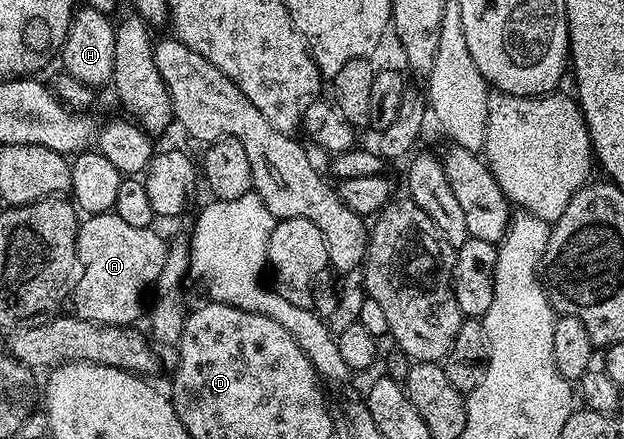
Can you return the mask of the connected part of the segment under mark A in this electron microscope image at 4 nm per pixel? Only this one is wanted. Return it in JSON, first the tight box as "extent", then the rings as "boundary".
{"extent":[72,212,168,326],"boundary":[[[116,212],[111,213],[94,213],[85,216],[80,223],[80,230],[78,231],[78,239],[76,240],[76,259],[78,262],[78,276],[75,278],[76,290],[72,293],[72,301],[76,304],[76,309],[74,309],[75,316],[81,317],[84,320],[93,321],[96,324],[102,325],[118,325],[118,326],[131,326],[132,321],[136,321],[140,316],[145,316],[146,313],[146,301],[144,305],[144,292],[151,290],[156,284],[158,275],[162,271],[162,263],[166,259],[168,254],[168,245],[166,241],[163,241],[158,234],[155,233],[155,228],[149,227],[143,229],[142,227],[130,227],[130,223],[124,222]]]}

